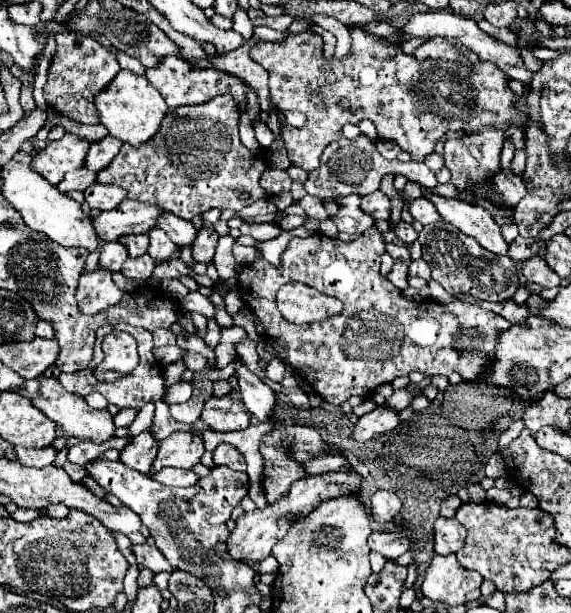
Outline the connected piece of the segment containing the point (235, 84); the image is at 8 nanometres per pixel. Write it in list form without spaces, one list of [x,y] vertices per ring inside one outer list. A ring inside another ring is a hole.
[[[164,56],[154,68],[148,68],[150,72],[150,84],[162,94],[162,98],[166,100],[166,104],[170,108],[178,108],[178,106],[192,106],[192,104],[204,104],[208,100],[212,100],[218,94],[230,94],[236,100],[236,108],[238,114],[246,114],[246,84],[228,74],[228,72],[218,72],[218,70],[200,70],[192,64],[188,64],[186,60],[178,58],[178,56]]]

